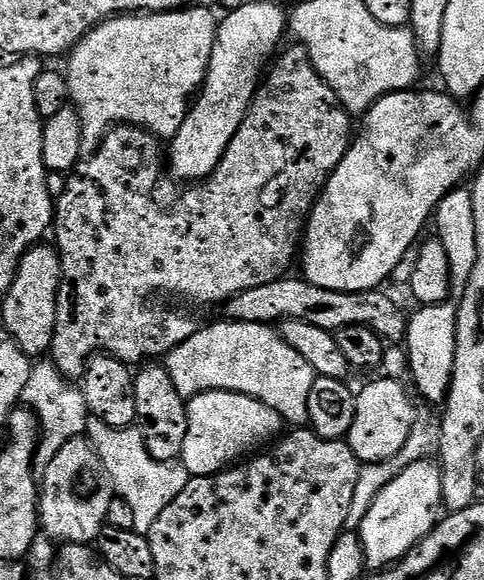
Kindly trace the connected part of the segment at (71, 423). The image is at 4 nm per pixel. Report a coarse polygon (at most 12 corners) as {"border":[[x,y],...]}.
{"border":[[51,360],[32,365],[21,400],[40,422],[41,480],[86,433],[84,391]]}

